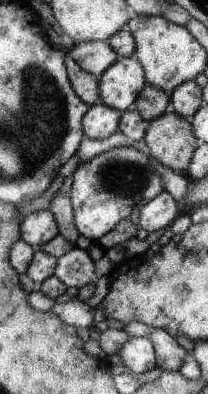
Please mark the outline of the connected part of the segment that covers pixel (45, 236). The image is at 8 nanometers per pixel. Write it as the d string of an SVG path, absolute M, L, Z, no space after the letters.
M49 210L28 214L20 223L20 239L35 249L43 247L57 234L59 234L57 221Z

